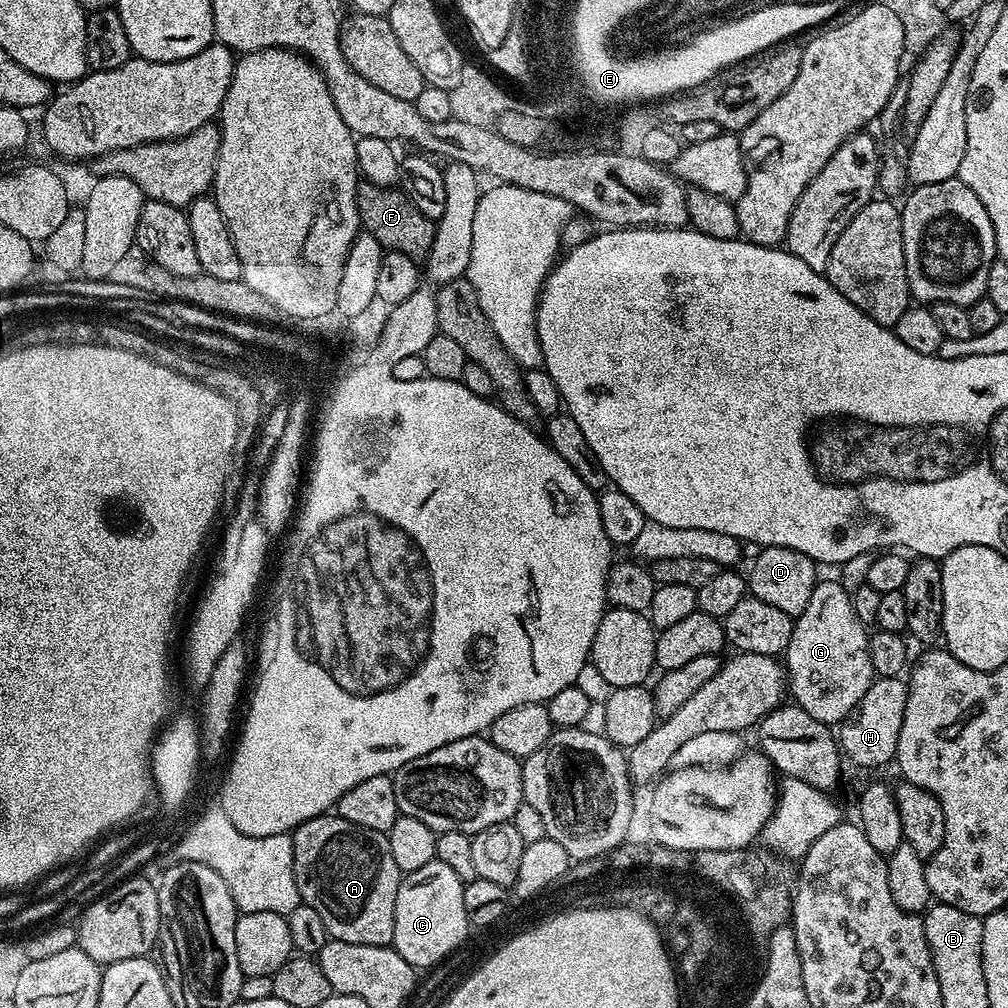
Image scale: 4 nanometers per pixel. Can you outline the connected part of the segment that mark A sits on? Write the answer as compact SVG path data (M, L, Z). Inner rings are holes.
M325 814L302 822L291 838L301 901L318 910L329 937L362 946L389 947L394 938L394 906L402 874L394 854L390 854L387 835Z

